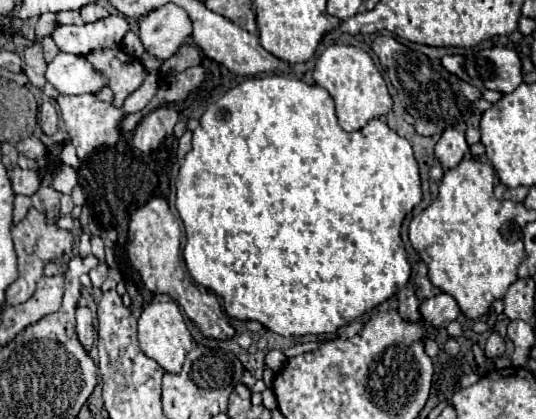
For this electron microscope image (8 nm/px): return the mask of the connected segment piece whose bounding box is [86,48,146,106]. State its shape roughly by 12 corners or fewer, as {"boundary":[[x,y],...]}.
{"boundary":[[100,48],[86,56],[108,74],[114,104],[122,106],[146,80],[138,58],[122,48]]}

